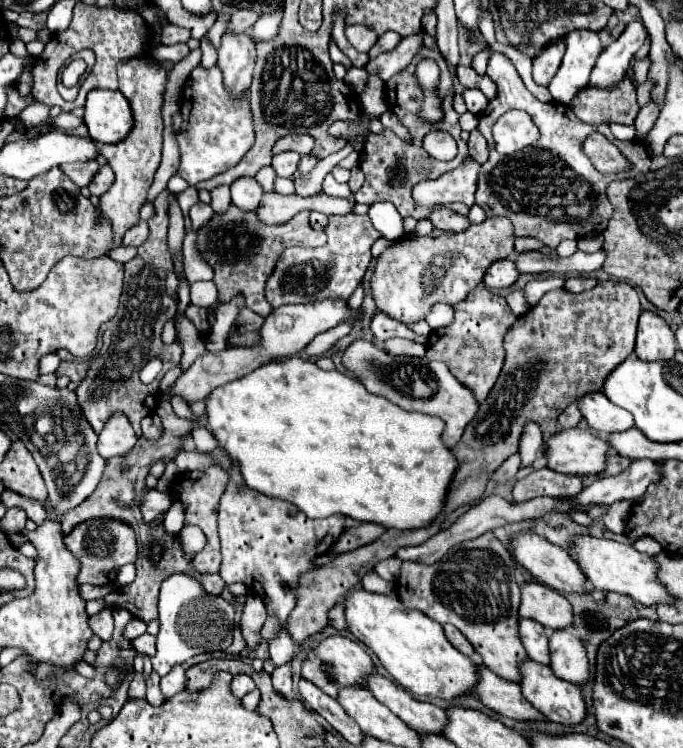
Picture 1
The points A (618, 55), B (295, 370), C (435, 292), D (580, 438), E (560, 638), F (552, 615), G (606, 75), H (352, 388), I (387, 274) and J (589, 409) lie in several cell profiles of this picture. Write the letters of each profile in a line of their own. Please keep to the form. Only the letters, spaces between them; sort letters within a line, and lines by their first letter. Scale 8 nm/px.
A G
B H
C I
D
E
F
J

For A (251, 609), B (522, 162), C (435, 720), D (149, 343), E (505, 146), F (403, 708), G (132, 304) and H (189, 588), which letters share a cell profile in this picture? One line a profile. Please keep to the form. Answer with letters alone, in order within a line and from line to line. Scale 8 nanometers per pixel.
A
B
C F
D G
E
H

